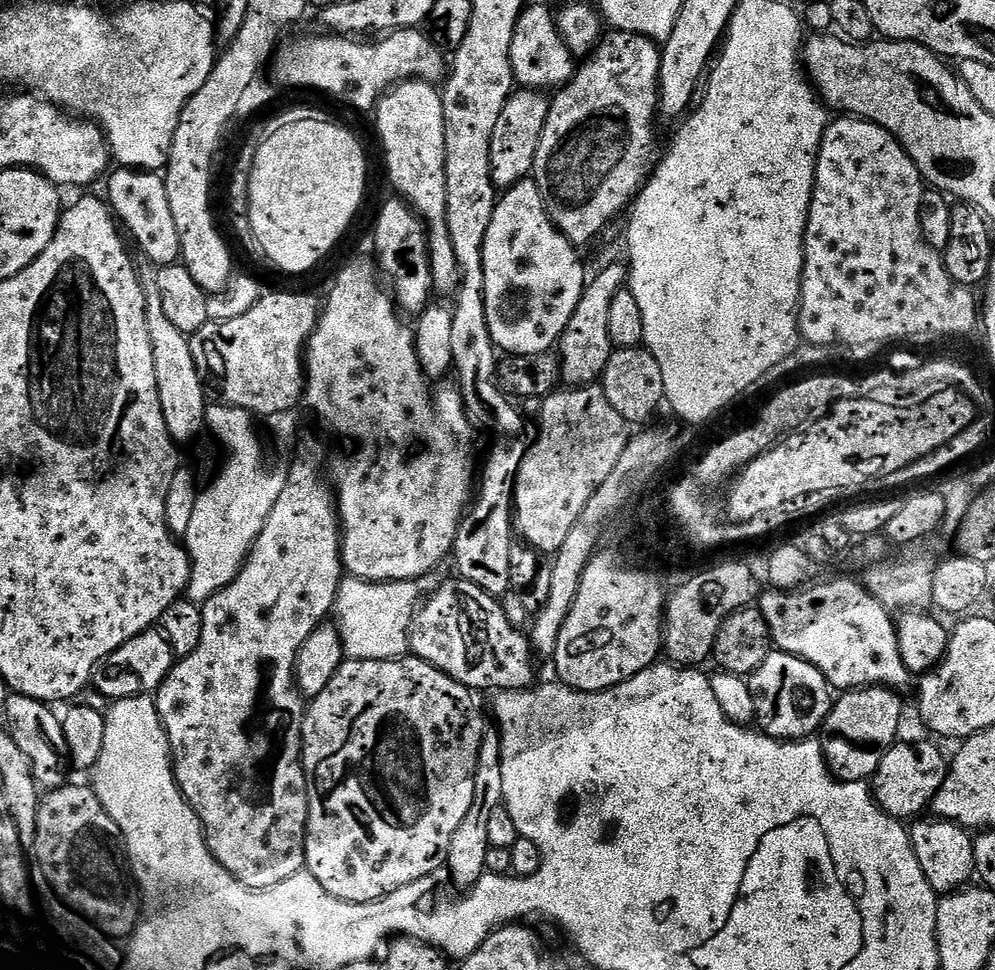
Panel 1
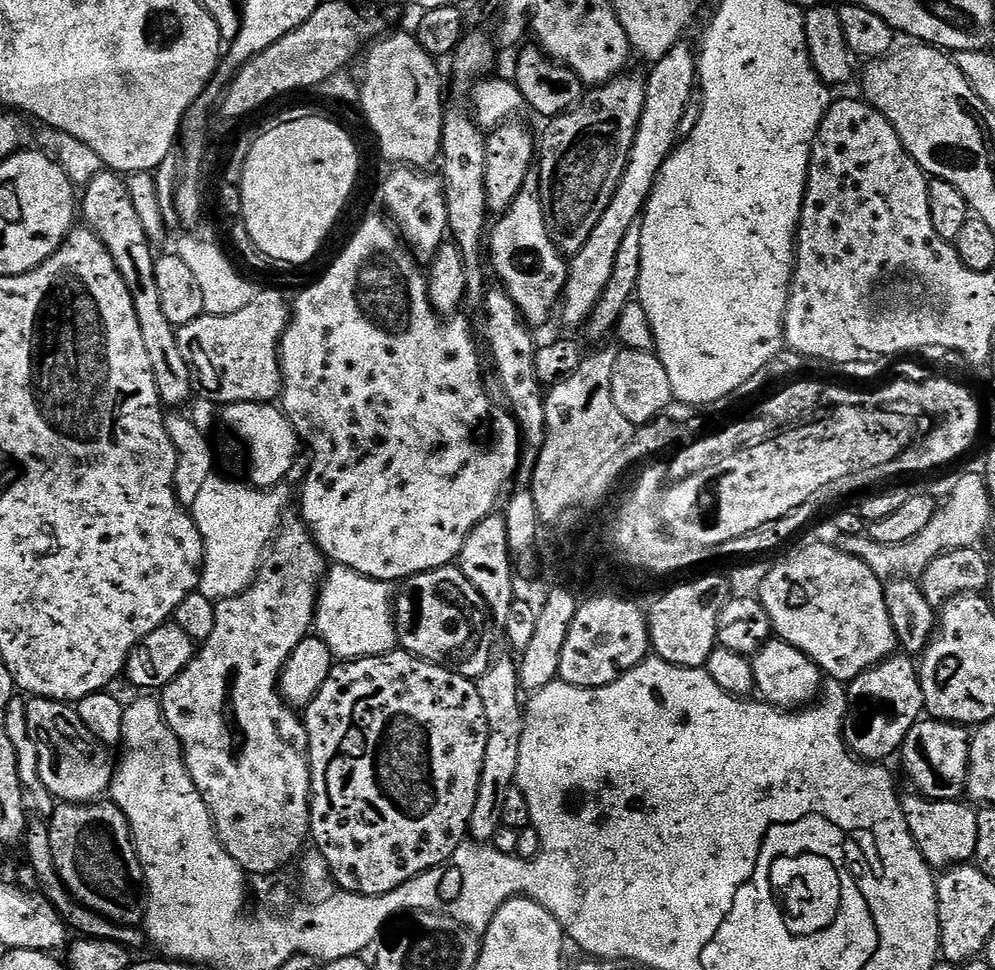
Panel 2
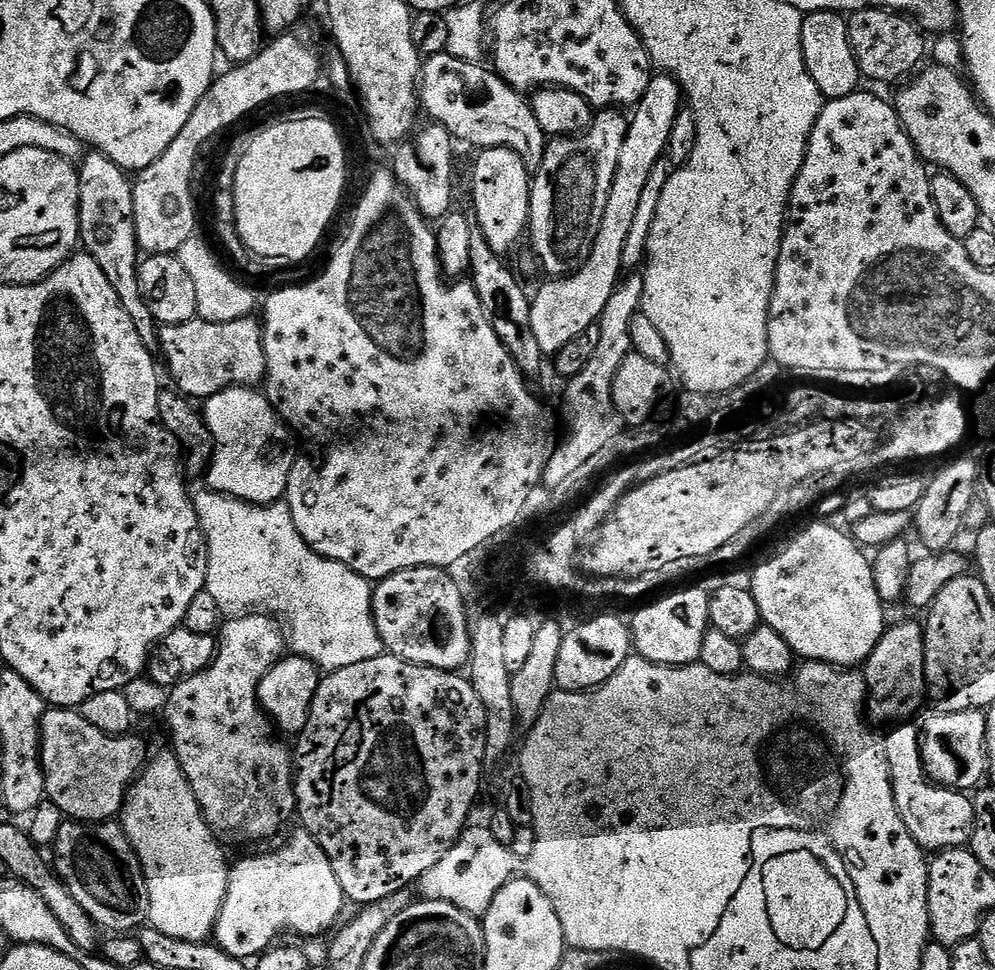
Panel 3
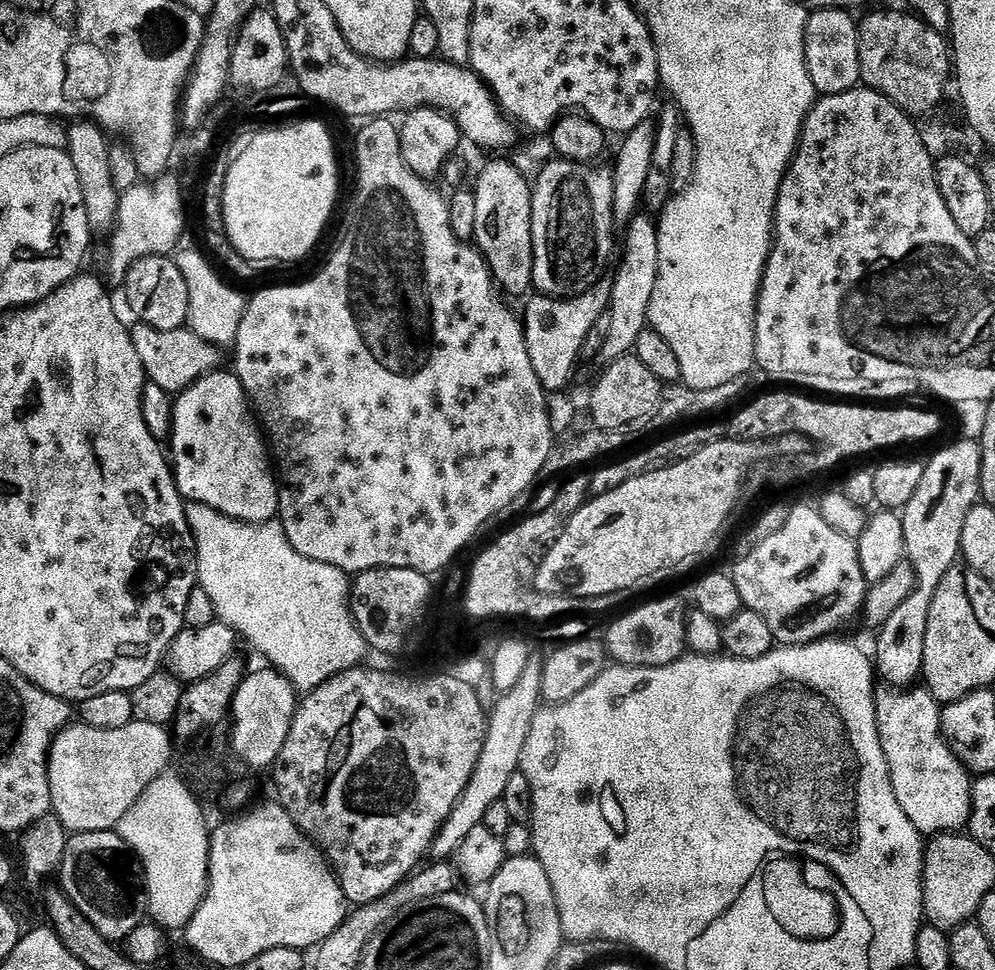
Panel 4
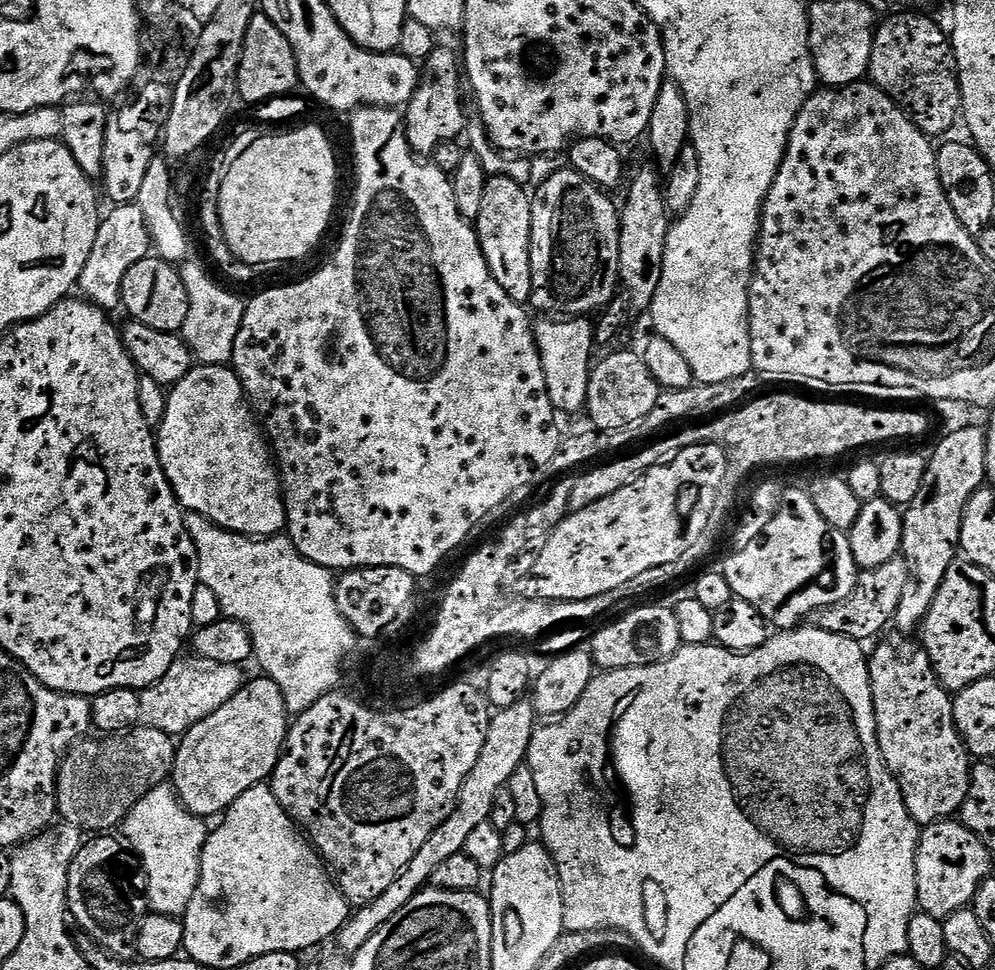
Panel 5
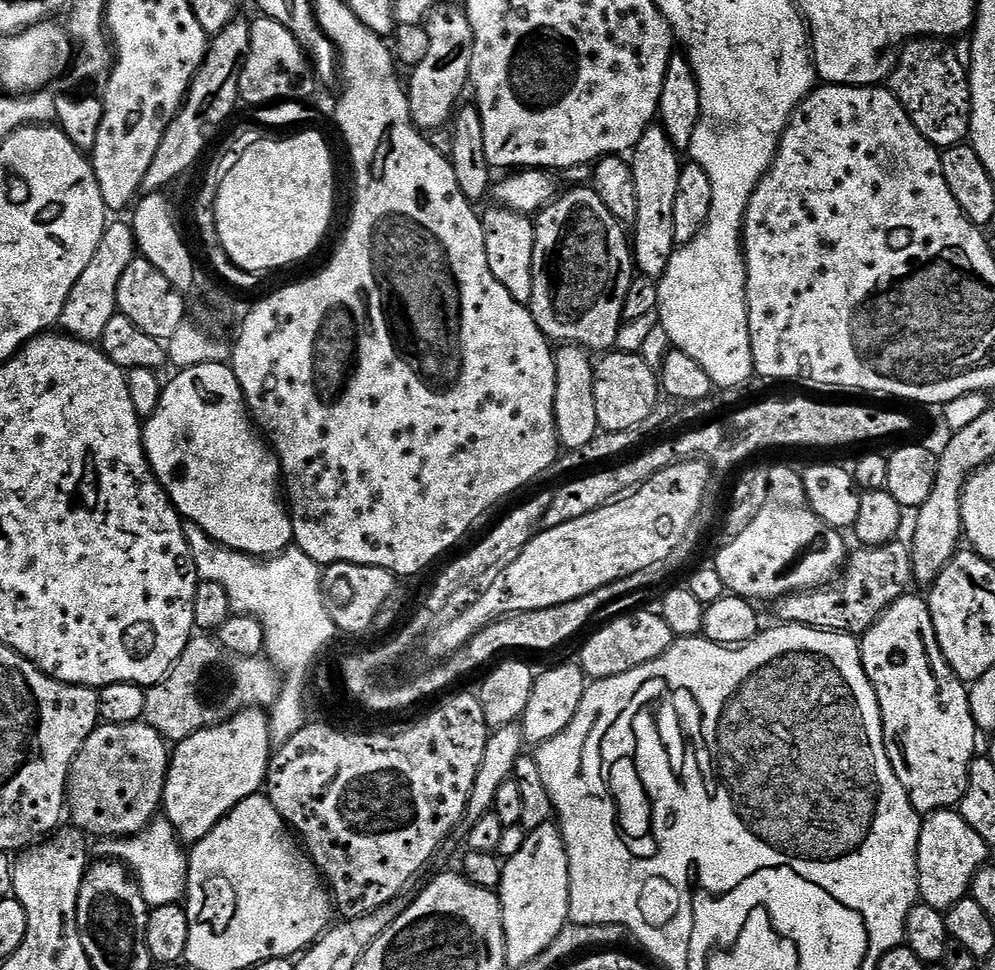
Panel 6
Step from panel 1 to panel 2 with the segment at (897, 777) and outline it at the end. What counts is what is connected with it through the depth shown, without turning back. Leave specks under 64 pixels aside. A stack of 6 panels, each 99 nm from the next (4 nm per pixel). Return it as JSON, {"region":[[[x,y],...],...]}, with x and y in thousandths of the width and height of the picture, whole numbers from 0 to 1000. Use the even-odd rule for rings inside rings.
{"region":[[[926,740],[911,757],[907,780],[909,796],[920,815],[933,825],[965,825],[973,810],[975,755],[968,746],[954,746],[951,742]]]}

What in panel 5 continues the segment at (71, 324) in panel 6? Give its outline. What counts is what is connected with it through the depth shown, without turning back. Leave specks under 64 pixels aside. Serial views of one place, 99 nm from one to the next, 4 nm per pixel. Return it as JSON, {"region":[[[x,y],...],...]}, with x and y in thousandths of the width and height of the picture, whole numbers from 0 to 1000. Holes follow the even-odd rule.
{"region":[[[140,209],[118,210],[114,219],[102,226],[98,233],[98,245],[94,245],[94,258],[90,258],[90,266],[86,266],[86,274],[80,284],[78,294],[83,308],[106,320],[120,319],[123,310],[123,287],[127,287],[127,278],[151,263],[155,248],[149,240],[147,225],[143,221]]]}

